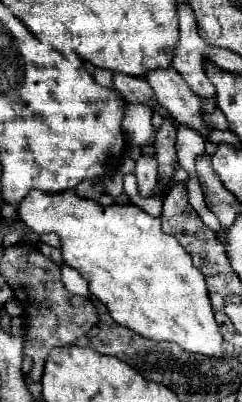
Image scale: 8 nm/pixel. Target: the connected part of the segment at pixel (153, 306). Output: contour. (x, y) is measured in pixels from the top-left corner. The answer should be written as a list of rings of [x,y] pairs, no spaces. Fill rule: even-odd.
[[[32,190],[20,204],[18,204],[18,218],[36,234],[54,232],[62,240],[62,256],[64,262],[76,268],[90,284],[90,294],[98,298],[110,312],[110,316],[124,328],[136,332],[148,340],[166,340],[182,346],[186,352],[200,354],[212,360],[224,360],[224,340],[214,320],[214,310],[210,306],[206,280],[194,268],[190,254],[180,246],[180,242],[162,232],[160,220],[152,218],[144,210],[134,204],[128,206],[106,206],[104,208],[94,200],[84,200],[70,192],[60,194],[46,194],[40,190]]]

